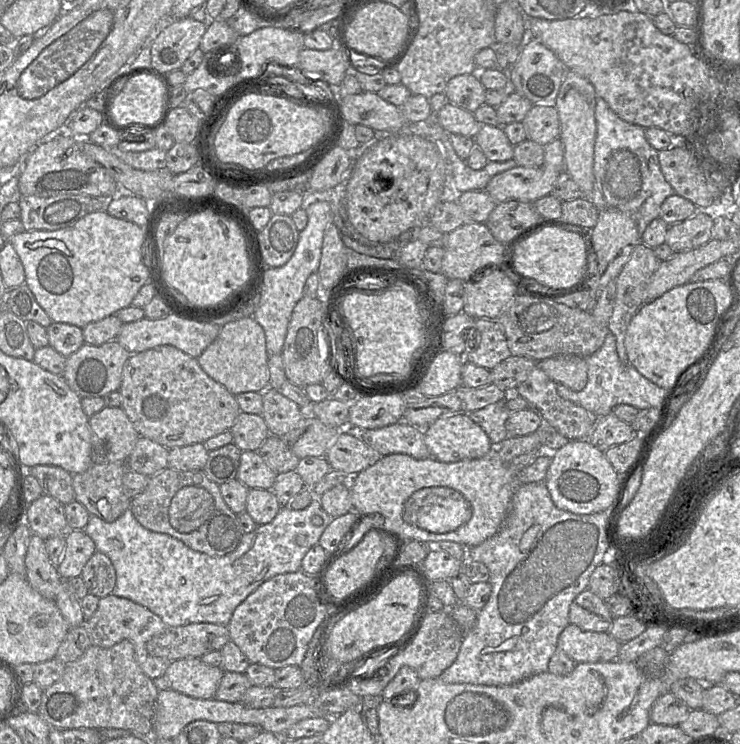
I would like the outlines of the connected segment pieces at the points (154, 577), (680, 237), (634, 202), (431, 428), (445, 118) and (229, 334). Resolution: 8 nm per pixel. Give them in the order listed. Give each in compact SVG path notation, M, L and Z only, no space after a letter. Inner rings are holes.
M319 497L301 510L282 506L275 518L263 525L258 525L250 533L244 533L237 548L225 556L209 556L192 550L182 541L163 533L144 528L127 509L117 520L106 522L95 515L90 515L85 533L94 541L96 550L105 554L116 572L116 585L112 595L129 599L140 604L159 616L167 626L179 627L191 623L213 623L228 626L233 612L251 593L270 578L284 573L301 570L302 560L307 552L319 544L320 537L334 517L322 507ZM313 515L323 519L321 526L311 522ZM304 534L306 546L296 543L296 537Z
M698 210L693 216L669 225L665 243L674 252L684 252L706 244L712 238L714 213Z
M596 97L595 122L596 122L596 138L595 138L594 155L593 155L593 175L594 175L593 190L589 197L584 197L584 198L589 198L598 211L603 211L605 209L618 209L623 212L629 213L636 223L637 230L641 239L641 235L644 233L644 230L649 225L649 223L653 219L659 217L661 204L664 202L664 200L667 197L675 194L675 191L672 188L672 186L666 181L666 179L662 174L660 164L659 164L659 159L658 159L658 151L654 149L646 140L645 128L639 125L628 123L623 119L621 119L617 114L615 114L611 110L611 108L608 106L605 100L600 97Z
M468 413L445 415L423 429L430 456L444 463L491 455L493 444Z
M448 101L438 111L437 116L440 125L450 135L475 138L481 127L472 112Z
M244 317L221 326L216 339L197 358L201 368L231 394L263 392L269 387L265 332L253 317Z

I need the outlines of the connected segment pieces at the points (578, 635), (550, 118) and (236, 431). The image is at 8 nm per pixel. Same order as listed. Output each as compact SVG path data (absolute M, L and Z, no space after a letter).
M568 624L559 635L557 648L575 663L596 663L617 660L621 644L608 632L585 631Z
M534 104L522 121L527 139L542 146L560 135L560 122L554 104Z
M240 412L230 431L242 451L256 451L270 435L262 415L245 412Z

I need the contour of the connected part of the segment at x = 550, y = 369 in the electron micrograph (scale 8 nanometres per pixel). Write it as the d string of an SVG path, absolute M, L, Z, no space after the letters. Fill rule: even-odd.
M559 355L537 362L537 366L556 384L579 392L587 384L587 364L575 355Z

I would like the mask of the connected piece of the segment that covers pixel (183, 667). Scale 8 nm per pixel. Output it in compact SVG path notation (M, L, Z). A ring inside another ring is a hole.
M188 657L172 661L164 676L174 691L196 699L213 699L224 673L222 668L207 665L200 658Z

